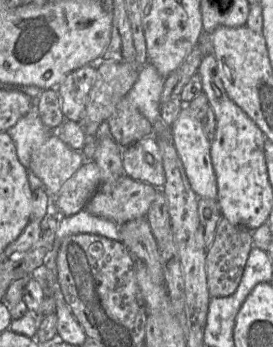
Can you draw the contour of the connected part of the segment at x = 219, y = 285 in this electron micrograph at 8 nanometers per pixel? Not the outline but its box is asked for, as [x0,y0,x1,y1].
[206,217,254,297]

